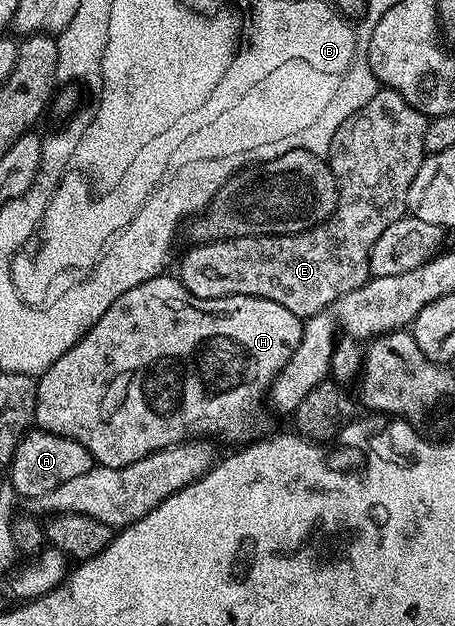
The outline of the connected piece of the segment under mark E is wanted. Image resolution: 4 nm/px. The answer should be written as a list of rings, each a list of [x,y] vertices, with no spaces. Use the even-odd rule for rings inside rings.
[[[378,90],[372,97],[372,101],[368,101],[368,105],[364,105],[361,111],[348,117],[348,121],[341,123],[336,129],[336,133],[330,138],[328,162],[338,186],[338,208],[330,214],[330,218],[326,222],[295,235],[249,235],[248,237],[232,237],[231,239],[211,239],[208,243],[191,246],[191,251],[183,257],[182,264],[179,265],[178,271],[176,270],[177,278],[181,279],[183,285],[188,289],[188,293],[201,299],[219,299],[229,295],[251,295],[268,301],[276,301],[276,305],[284,305],[284,309],[288,309],[288,313],[297,315],[303,321],[309,319],[311,315],[320,313],[324,308],[332,306],[337,299],[344,297],[344,293],[352,293],[352,289],[360,289],[360,285],[364,285],[372,278],[370,254],[372,253],[372,245],[376,243],[376,237],[380,237],[380,233],[384,233],[384,229],[388,229],[388,225],[400,221],[407,214],[408,189],[420,169],[422,160],[427,156],[424,149],[426,120],[427,116],[417,111],[412,105],[408,105],[408,101],[404,101],[404,97],[400,97],[398,91]]]

